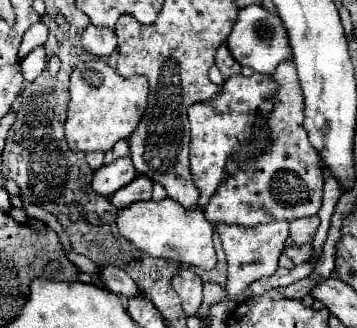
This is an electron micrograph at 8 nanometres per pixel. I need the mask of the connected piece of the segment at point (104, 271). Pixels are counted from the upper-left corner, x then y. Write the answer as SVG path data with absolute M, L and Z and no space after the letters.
M101 266L99 268L99 276L101 276L101 282L105 284L105 288L109 292L115 292L119 296L127 296L127 298L133 298L137 296L137 292L141 292L137 288L137 284L129 278L127 272L123 272L121 268L117 266Z

